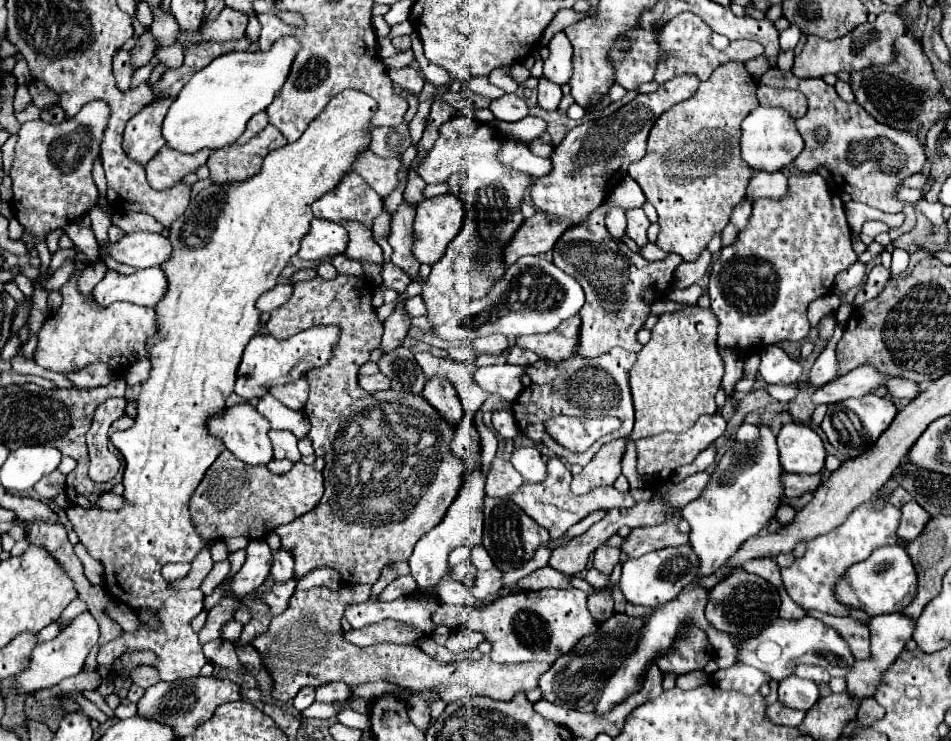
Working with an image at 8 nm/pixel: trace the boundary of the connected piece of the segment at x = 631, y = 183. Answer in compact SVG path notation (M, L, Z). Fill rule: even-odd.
M625 176L609 194L609 204L625 204L625 208L641 208L645 204L645 194L641 186L631 178Z

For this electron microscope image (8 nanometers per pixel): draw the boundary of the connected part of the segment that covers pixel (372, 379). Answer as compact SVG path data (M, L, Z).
M383 374L359 376L359 386L361 386L365 392L379 392L379 390L387 390L387 378L383 378Z

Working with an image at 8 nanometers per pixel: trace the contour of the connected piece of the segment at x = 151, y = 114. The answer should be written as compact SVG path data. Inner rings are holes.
M173 100L147 104L139 114L135 114L123 132L123 152L137 164L145 166L159 148L165 146L161 136L161 122Z

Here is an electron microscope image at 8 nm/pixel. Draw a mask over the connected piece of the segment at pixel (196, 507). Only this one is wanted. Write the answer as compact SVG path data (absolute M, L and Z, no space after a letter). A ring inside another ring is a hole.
M225 450L213 464L211 470L207 470L203 482L199 484L199 488L195 490L195 494L191 496L191 522L195 526L195 532L201 536L201 540L205 542L205 546L201 548L201 552L193 558L191 562L191 570L189 574L182 580L177 580L171 584L175 589L191 589L199 588L205 576L213 568L214 562L211 561L211 552L209 548L213 546L213 542L223 540L227 536L245 536L251 540L261 540L265 538L269 532L273 532L277 526L289 524L295 518L299 518L303 512L313 510L313 506L317 504L317 500L323 496L323 476L321 472L317 472L313 466L305 465L303 462L295 462L293 468L283 474L283 476L275 476L271 474L267 468L249 468L245 462L237 460L229 450Z

